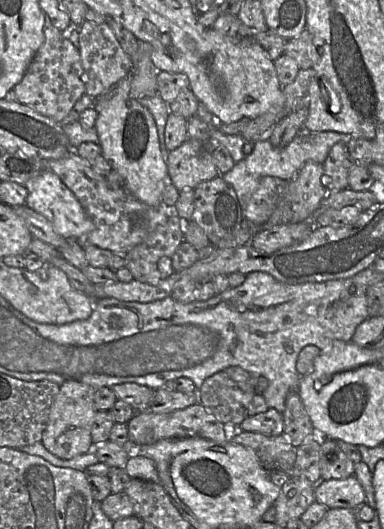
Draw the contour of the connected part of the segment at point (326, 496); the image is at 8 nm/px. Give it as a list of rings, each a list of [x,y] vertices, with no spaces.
[[[352,475],[344,479],[323,480],[314,490],[315,501],[329,508],[346,508],[357,512],[366,503],[365,492]]]

